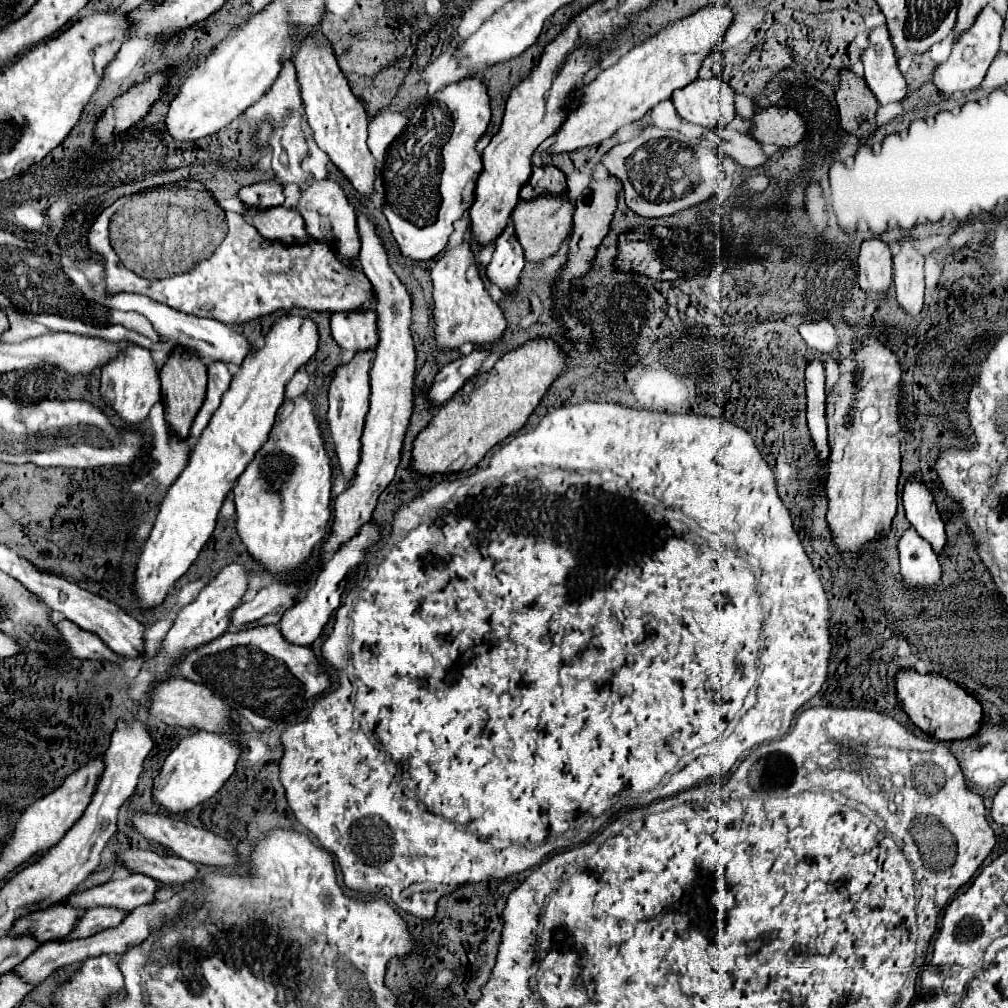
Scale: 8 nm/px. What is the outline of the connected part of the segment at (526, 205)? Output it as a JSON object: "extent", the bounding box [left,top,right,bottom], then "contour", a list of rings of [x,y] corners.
{"extent":[511,196,573,262],"contour":[[[539,196],[537,200],[529,200],[529,202],[521,200],[517,204],[517,208],[511,214],[511,220],[515,226],[515,236],[525,250],[527,262],[541,262],[545,258],[551,258],[559,250],[561,242],[569,236],[571,230],[571,210],[573,206],[567,196],[565,198]]]}

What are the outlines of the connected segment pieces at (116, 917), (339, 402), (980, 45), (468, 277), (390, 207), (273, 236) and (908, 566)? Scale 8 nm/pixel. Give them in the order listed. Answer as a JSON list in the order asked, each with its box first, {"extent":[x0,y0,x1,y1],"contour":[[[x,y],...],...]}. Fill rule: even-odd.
[{"extent":[65,906,127,940],"contour":[[[109,906],[89,908],[89,910],[85,912],[85,916],[79,920],[77,928],[75,928],[75,930],[69,934],[69,938],[65,938],[65,940],[71,940],[71,938],[89,938],[89,936],[93,936],[93,934],[97,934],[97,932],[101,932],[101,930],[115,928],[117,924],[121,924],[121,920],[125,920],[125,914],[127,914],[127,912],[121,912],[119,908],[109,908]]]},{"extent":[329,350,373,480],"contour":[[[359,350],[351,362],[337,366],[333,382],[329,386],[329,430],[331,438],[335,442],[335,450],[339,456],[339,466],[347,480],[353,478],[353,468],[357,466],[359,460],[359,450],[361,450],[361,432],[365,424],[365,414],[369,408],[369,368],[371,368],[371,358],[373,350]]]},{"extent":[933,6,1003,94],"contour":[[[985,6],[979,12],[979,16],[975,18],[975,22],[965,32],[961,32],[959,38],[953,42],[949,60],[941,62],[933,70],[933,84],[945,94],[953,94],[957,90],[973,90],[973,88],[977,88],[983,82],[989,64],[993,62],[993,58],[999,52],[1001,30],[1003,30],[1003,18],[991,6]]]},{"extent":[431,244,507,350],"contour":[[[461,244],[459,248],[445,252],[431,270],[431,282],[435,302],[435,340],[441,350],[457,350],[467,342],[473,346],[491,346],[503,338],[507,320],[503,318],[501,308],[483,288],[469,244]]]},{"extent":[381,78,491,262],"contour":[[[465,78],[435,92],[425,104],[421,104],[403,132],[389,146],[385,156],[385,166],[381,170],[381,180],[385,188],[383,214],[391,226],[393,238],[405,258],[413,262],[429,262],[439,252],[445,250],[447,238],[453,234],[453,222],[461,220],[473,202],[473,184],[477,172],[481,172],[481,156],[475,152],[477,140],[483,136],[491,118],[489,96],[481,80]]]},{"extent":[247,206,309,246],"contour":[[[283,206],[271,208],[269,212],[247,212],[253,226],[265,240],[281,242],[285,246],[303,246],[309,242],[309,234],[305,230],[305,220],[293,212],[285,210]]]},{"extent":[899,528,941,590],"contour":[[[909,528],[899,540],[899,562],[903,582],[911,590],[927,590],[941,580],[937,554],[925,540],[921,540],[921,536],[917,536],[917,532],[913,532],[913,528]]]}]

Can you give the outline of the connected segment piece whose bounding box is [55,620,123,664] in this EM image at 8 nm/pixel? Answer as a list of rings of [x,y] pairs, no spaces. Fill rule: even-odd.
[[[61,620],[55,626],[57,626],[57,632],[61,634],[61,644],[69,650],[71,658],[79,658],[79,660],[97,658],[97,660],[111,660],[119,664],[123,662],[123,660],[117,660],[117,656],[113,656],[113,652],[109,652],[109,648],[105,648],[105,644],[97,640],[97,636],[81,630],[77,624],[69,620]]]

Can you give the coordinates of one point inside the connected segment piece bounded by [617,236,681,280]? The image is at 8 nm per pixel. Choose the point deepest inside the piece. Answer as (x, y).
(640, 256)

